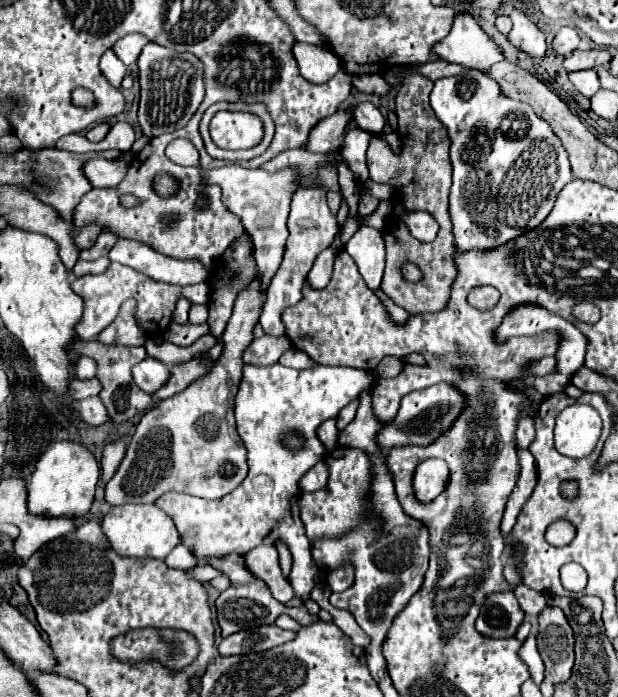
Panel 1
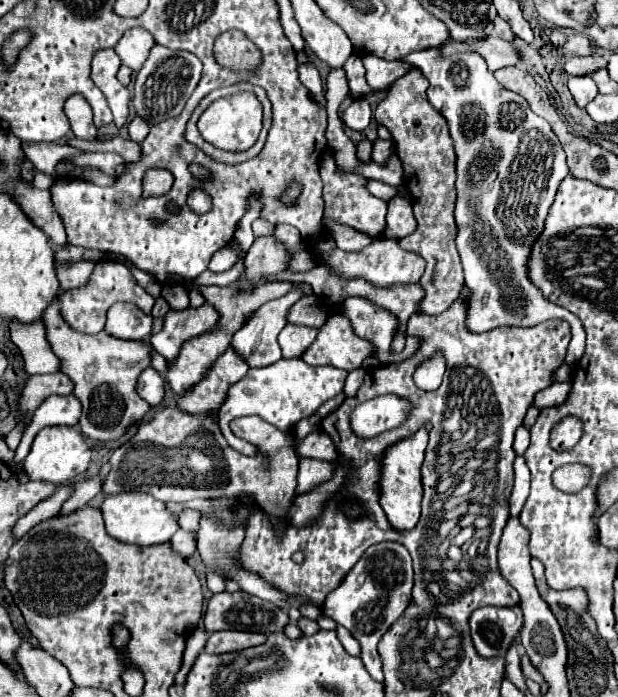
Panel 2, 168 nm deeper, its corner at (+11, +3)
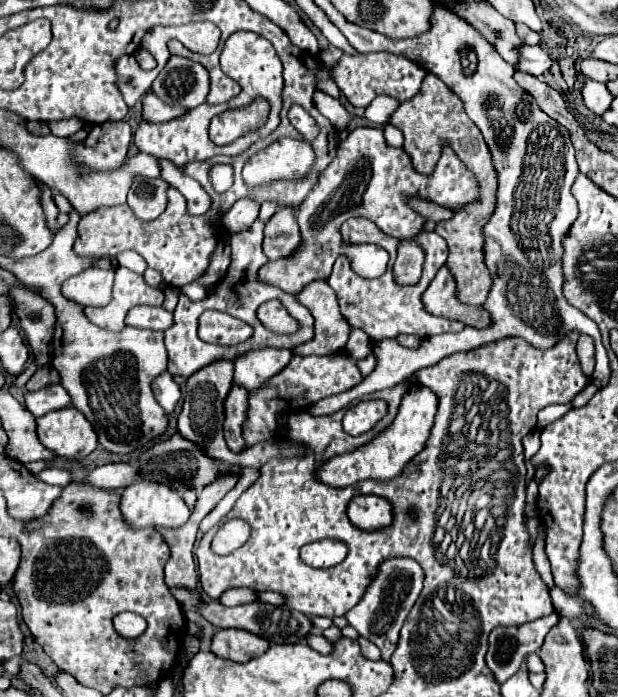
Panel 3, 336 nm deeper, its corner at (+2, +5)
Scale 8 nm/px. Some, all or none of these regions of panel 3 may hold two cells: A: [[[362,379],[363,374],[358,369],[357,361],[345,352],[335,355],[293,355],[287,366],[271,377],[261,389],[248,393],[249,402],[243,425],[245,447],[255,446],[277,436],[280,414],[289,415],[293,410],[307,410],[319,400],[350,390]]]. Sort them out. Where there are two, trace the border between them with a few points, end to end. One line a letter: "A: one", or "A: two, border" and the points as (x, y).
A: one

